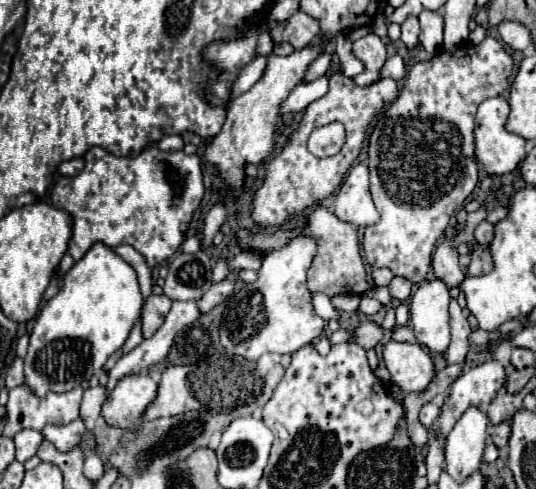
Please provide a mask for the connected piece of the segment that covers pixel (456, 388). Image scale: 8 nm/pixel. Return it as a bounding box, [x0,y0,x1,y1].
[435,360,505,440]

